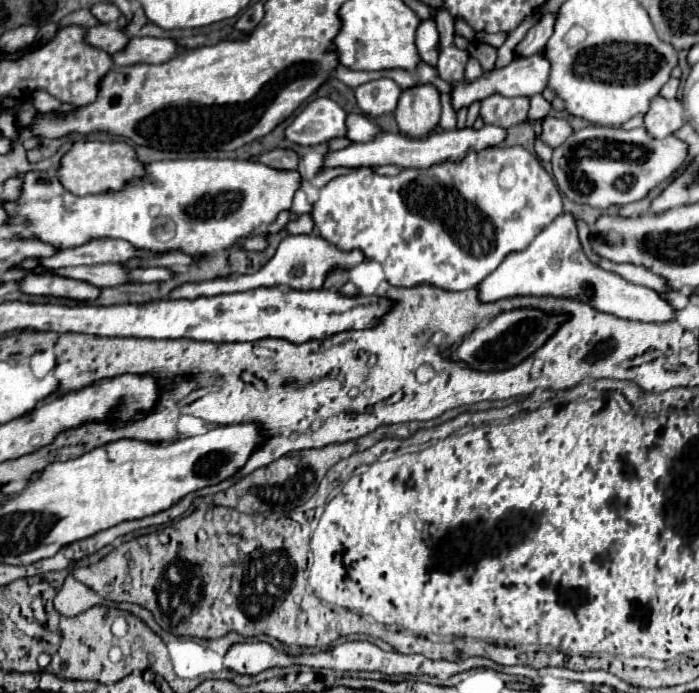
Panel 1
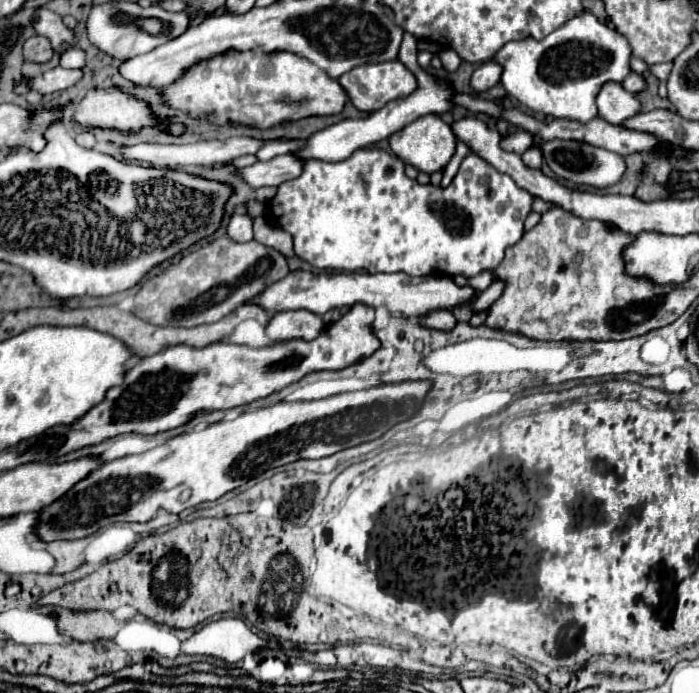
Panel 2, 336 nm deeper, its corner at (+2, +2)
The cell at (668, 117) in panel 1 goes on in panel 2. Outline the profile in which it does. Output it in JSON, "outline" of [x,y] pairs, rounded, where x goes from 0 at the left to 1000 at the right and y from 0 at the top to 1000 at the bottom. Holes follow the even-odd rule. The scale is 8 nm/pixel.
{"outline":[[[873,118],[873,124],[861,124],[861,136],[856,136],[856,167],[870,173],[873,179],[893,179],[898,170],[910,167],[918,159],[910,136],[896,133],[890,124]]]}

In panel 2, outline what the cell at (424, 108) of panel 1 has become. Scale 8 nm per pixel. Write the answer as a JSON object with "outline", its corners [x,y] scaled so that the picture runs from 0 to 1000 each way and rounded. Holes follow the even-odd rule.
{"outline":[[[612,165],[612,167],[604,167],[592,176],[587,176],[584,182],[578,182],[575,188],[564,190],[558,199],[558,214],[561,219],[575,228],[578,234],[587,234],[589,240],[595,240],[598,245],[604,248],[624,248],[624,245],[632,245],[641,231],[647,228],[649,222],[649,214],[652,214],[652,199],[649,199],[649,190],[644,188],[641,179],[632,176],[629,167],[624,165]]]}

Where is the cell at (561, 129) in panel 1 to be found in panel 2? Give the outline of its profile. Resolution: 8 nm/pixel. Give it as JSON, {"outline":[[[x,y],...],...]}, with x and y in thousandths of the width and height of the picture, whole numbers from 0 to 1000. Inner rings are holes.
{"outline":[[[741,185],[735,193],[730,193],[727,199],[718,199],[715,202],[715,211],[721,216],[730,216],[730,219],[738,219],[738,222],[750,222],[755,214],[764,211],[764,196],[747,185]]]}

